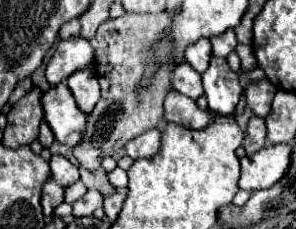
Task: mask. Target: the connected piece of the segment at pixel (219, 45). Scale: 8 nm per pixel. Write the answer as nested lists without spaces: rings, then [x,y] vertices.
[[[226,30],[224,34],[210,38],[210,42],[212,42],[212,52],[214,52],[214,56],[222,56],[222,58],[226,58],[226,56],[228,56],[232,50],[236,50],[236,46],[238,46],[238,40],[236,40],[234,30]]]

